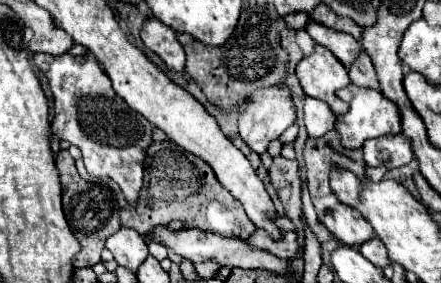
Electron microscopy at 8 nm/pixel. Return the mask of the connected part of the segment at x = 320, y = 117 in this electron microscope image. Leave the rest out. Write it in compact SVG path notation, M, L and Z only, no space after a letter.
M305 97L303 99L303 113L305 113L305 127L307 127L309 137L323 137L335 125L333 111L329 109L327 103L323 103L319 99Z

